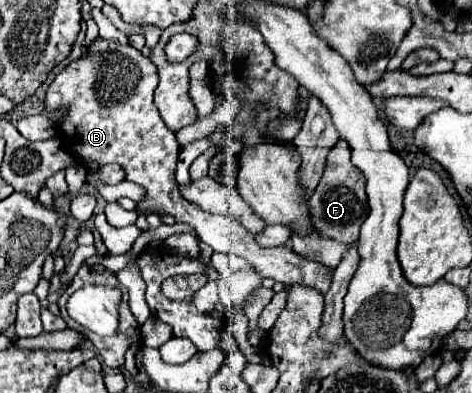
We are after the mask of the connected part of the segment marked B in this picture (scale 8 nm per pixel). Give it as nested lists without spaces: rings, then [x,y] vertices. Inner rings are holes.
[[[98,37],[94,41],[94,45],[90,45],[78,61],[70,63],[54,79],[54,83],[50,85],[50,89],[46,93],[46,113],[56,107],[68,107],[64,123],[58,125],[58,129],[64,137],[62,139],[64,147],[72,155],[82,157],[82,159],[92,159],[100,165],[118,163],[126,171],[128,181],[134,181],[146,189],[148,199],[138,203],[138,209],[164,211],[164,213],[172,215],[178,223],[186,223],[186,225],[194,227],[194,231],[202,243],[210,245],[218,253],[234,253],[234,255],[248,259],[254,265],[254,269],[260,273],[260,277],[272,277],[274,281],[284,283],[286,287],[290,287],[292,283],[304,283],[306,287],[316,287],[318,291],[326,293],[330,287],[330,271],[332,271],[330,267],[324,267],[322,263],[312,261],[312,259],[304,259],[304,257],[296,255],[290,247],[274,247],[274,249],[260,247],[254,241],[254,237],[238,221],[234,221],[226,215],[212,215],[212,213],[200,211],[196,205],[192,205],[180,197],[178,183],[174,179],[180,143],[176,141],[176,133],[164,125],[164,121],[154,105],[156,87],[158,87],[158,73],[156,73],[156,67],[150,59],[146,59],[138,49],[134,49],[130,45],[118,45],[118,43],[110,43],[102,37]]]

